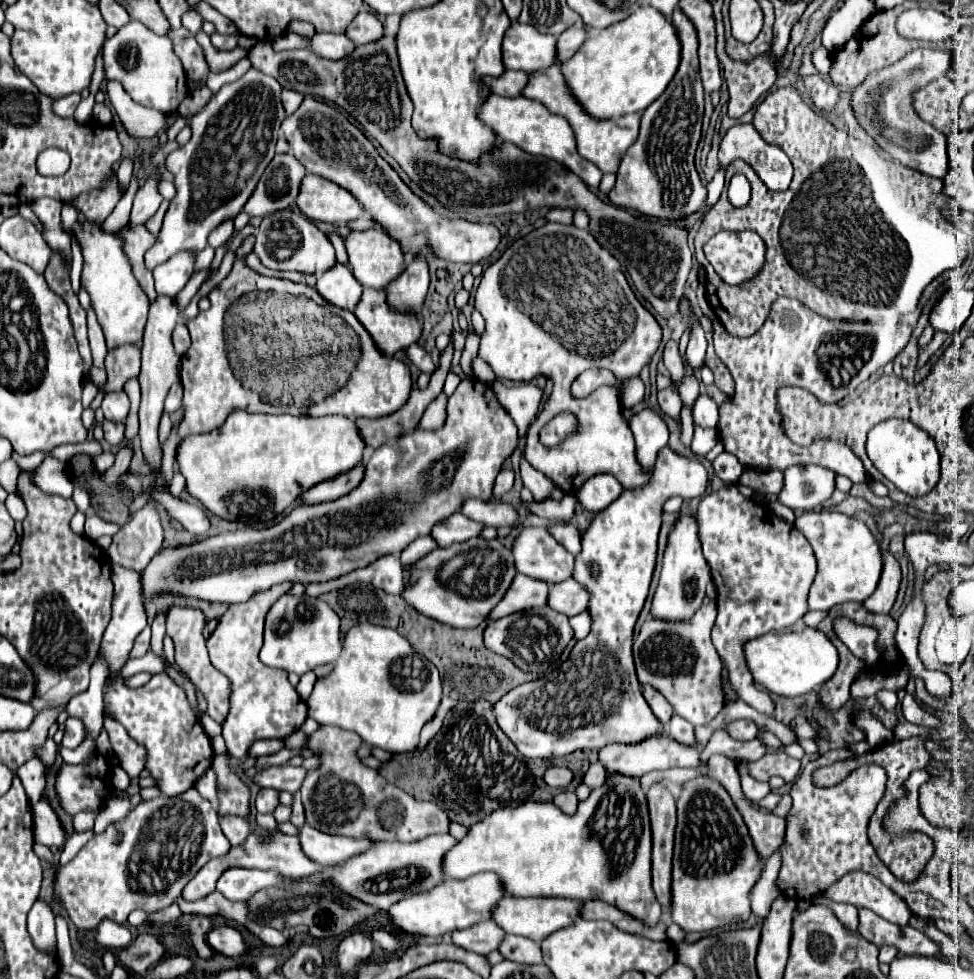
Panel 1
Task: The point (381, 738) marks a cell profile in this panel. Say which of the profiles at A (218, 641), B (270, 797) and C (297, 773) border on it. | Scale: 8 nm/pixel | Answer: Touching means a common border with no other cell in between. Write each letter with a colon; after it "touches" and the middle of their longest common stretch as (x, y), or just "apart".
A: touches (307, 708)
B: apart
C: apart

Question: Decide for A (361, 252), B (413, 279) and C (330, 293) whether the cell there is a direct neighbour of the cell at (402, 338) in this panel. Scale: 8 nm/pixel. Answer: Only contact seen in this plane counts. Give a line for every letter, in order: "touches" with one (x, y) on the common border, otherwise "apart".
A: touches (374, 288)
B: touches (398, 310)
C: touches (360, 299)

